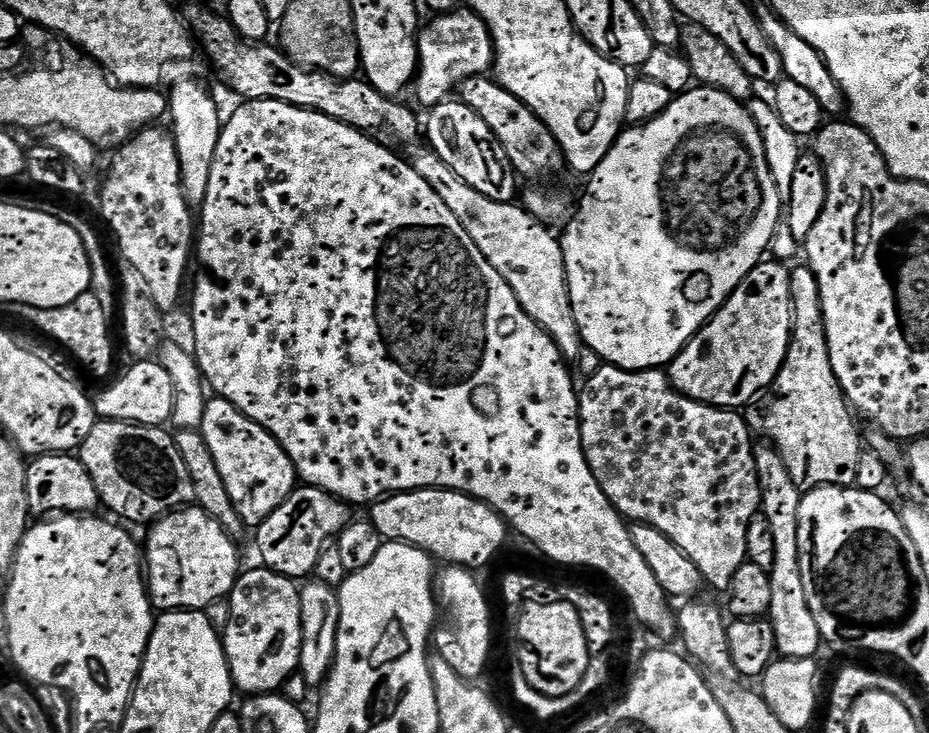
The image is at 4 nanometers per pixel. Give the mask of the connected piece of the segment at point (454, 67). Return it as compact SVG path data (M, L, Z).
M464 6L455 12L446 12L432 18L423 25L418 36L420 63L414 92L425 106L443 104L459 89L464 80L471 76L483 76L493 67L496 59L496 47L492 44L492 35L486 22L477 12Z

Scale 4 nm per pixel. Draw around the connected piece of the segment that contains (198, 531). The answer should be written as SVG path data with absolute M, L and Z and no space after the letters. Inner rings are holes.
M185 506L161 516L147 532L148 541L142 544L142 564L146 569L146 587L153 609L161 613L207 610L214 602L232 595L232 587L242 571L240 552L236 549L237 541L217 520L210 518L210 514L203 512L199 506Z

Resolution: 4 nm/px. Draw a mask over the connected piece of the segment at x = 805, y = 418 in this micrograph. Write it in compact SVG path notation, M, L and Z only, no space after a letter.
M800 262L790 271L790 298L792 337L786 358L772 381L772 387L763 397L764 405L761 408L756 402L747 405L748 427L757 437L766 438L767 443L782 454L782 462L786 462L794 486L802 490L822 486L846 488L856 482L862 432L860 436L856 429L857 417L840 389L834 366L830 366L818 278L814 278L807 263Z

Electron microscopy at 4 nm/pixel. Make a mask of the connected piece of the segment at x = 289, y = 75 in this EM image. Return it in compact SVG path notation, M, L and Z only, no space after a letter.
M192 4L186 12L186 24L193 37L204 47L208 60L224 75L224 80L244 100L277 100L290 106L321 112L360 132L385 128L396 140L412 140L416 136L416 116L399 99L383 96L363 78L331 76L315 68L296 64L279 47L268 42L249 42L234 30L227 15L211 12L200 4Z

